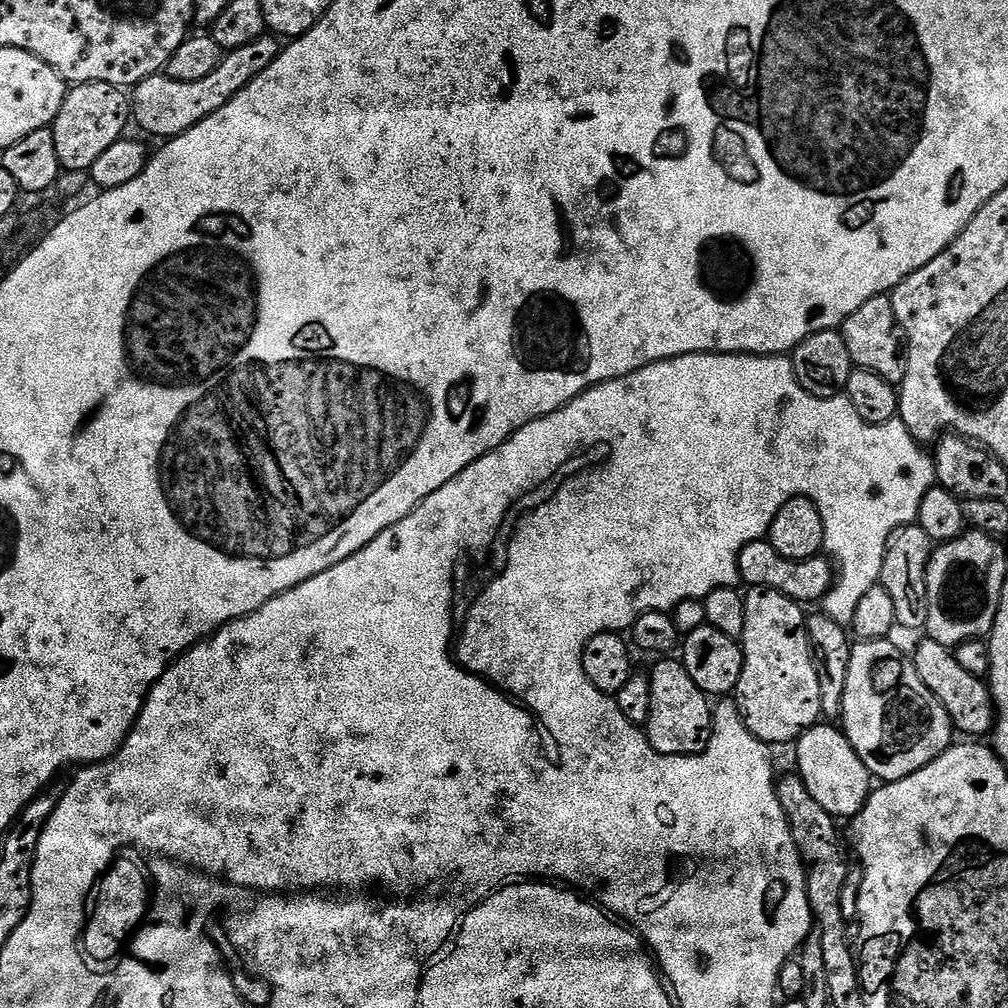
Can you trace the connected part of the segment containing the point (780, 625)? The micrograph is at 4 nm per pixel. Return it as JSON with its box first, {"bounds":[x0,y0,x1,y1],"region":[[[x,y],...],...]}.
{"bounds":[734,588,821,744],"region":[[[748,588],[744,592],[746,626],[742,637],[744,665],[734,693],[744,725],[762,743],[788,744],[800,739],[807,728],[821,719],[818,674],[808,643],[806,612],[795,600],[769,588]]]}

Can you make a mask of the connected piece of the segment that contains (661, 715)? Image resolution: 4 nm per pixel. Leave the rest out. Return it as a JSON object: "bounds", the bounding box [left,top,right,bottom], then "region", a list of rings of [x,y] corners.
{"bounds":[646,658,713,756],"region":[[[660,658],[650,671],[650,698],[646,735],[658,754],[667,756],[696,756],[708,749],[712,737],[713,701],[686,674],[686,666],[676,658]]]}

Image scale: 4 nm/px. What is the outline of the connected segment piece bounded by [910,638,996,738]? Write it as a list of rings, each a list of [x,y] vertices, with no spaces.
[[[924,638],[924,641],[916,648],[916,653],[911,653],[912,665],[918,670],[918,678],[938,698],[944,703],[944,708],[948,711],[948,717],[952,719],[955,731],[960,732],[964,738],[984,738],[993,731],[996,722],[996,709],[992,703],[992,690],[984,680],[974,678],[974,674],[969,674],[961,664],[958,663],[955,651],[942,642],[934,642],[931,638]]]

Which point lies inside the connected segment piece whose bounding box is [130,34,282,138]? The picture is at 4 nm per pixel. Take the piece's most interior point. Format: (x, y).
(164, 107)

